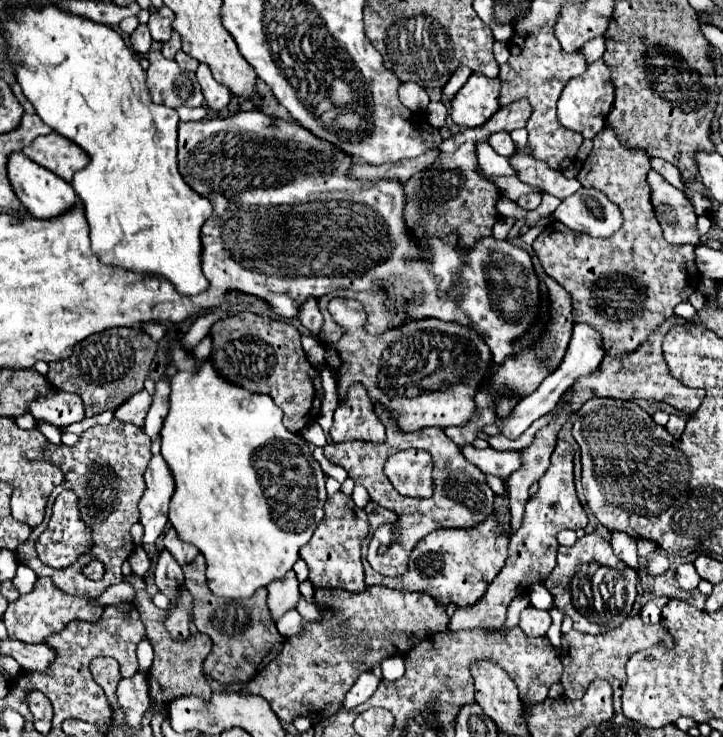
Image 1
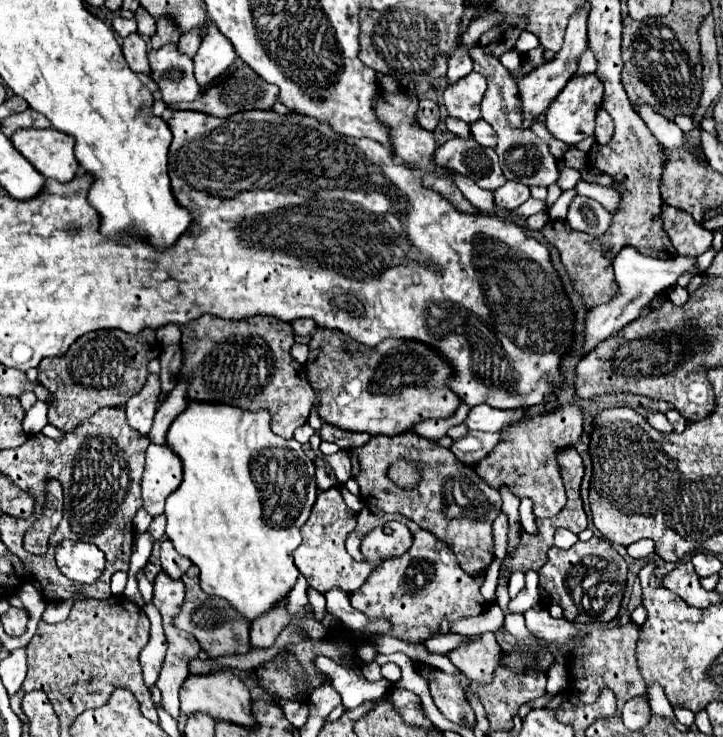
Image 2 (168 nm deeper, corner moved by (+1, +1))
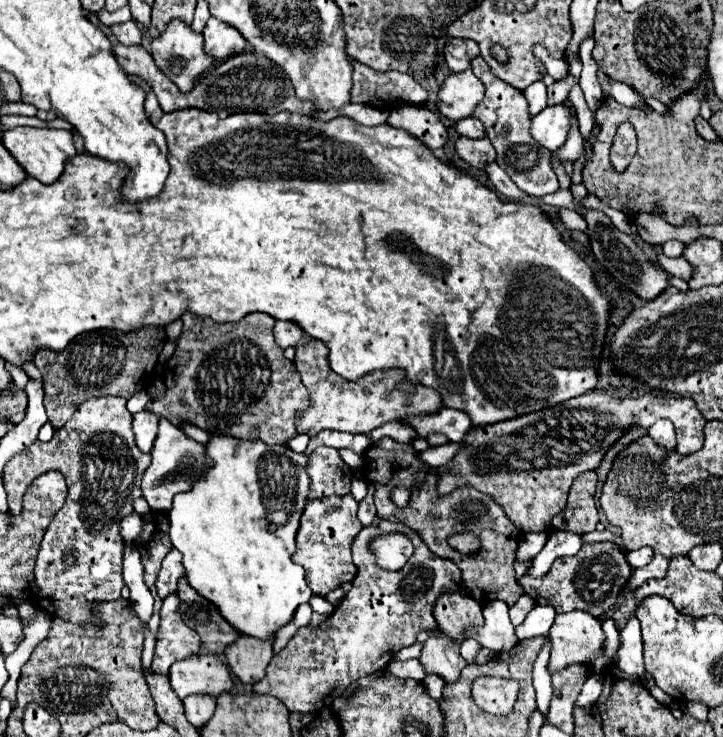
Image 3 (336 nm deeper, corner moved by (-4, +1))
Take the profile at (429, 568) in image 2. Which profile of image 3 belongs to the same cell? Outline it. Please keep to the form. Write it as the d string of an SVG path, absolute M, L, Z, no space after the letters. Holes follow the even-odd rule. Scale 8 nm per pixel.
M375 518L375 522L363 528L355 538L353 562L359 572L341 604L317 630L309 626L299 628L289 644L273 656L267 666L267 676L253 686L253 692L279 698L291 712L319 712L323 706L329 708L333 698L343 694L351 682L383 670L395 652L415 644L415 636L421 630L437 626L433 606L443 590L467 594L459 568L455 568L451 560L435 556L405 524L391 524ZM397 532L413 542L413 556L401 570L383 570L371 562L371 540Z

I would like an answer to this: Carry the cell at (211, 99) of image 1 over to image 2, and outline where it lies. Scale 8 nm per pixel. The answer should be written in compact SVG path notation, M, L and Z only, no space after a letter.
M210 24L208 36L202 40L200 50L194 56L194 76L202 90L210 88L210 84L222 76L234 62L236 52L230 40L218 32L214 24Z

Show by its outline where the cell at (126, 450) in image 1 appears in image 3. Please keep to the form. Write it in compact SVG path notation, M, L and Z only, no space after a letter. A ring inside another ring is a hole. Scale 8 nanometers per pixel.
M119 396L85 400L83 404L79 404L75 416L55 430L55 436L49 442L35 440L29 448L11 458L5 466L3 484L13 514L21 512L21 498L27 486L47 470L59 470L65 476L69 488L63 508L55 514L55 522L51 522L45 532L45 540L41 542L35 566L35 578L39 586L37 606L55 618L75 624L97 624L99 622L99 618L95 616L97 604L105 600L117 600L121 596L121 588L125 586L121 574L123 538L119 534L119 522L123 516L133 512L133 500L141 496L141 476L151 462L151 456L143 454L135 446L131 420L133 416L125 408L125 400ZM65 554L73 554L75 564L67 566L63 562Z

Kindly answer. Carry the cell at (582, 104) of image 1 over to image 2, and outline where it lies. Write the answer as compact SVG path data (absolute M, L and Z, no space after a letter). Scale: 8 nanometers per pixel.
M586 74L586 76L572 76L570 82L564 86L564 90L550 102L544 120L546 126L550 128L550 132L566 142L566 144L578 144L580 140L594 136L594 120L598 110L602 108L602 100L604 100L604 88L602 88L602 80L598 80L596 74Z

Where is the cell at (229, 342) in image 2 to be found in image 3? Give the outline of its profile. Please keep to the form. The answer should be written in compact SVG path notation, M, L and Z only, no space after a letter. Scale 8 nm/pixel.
M187 312L183 318L183 332L177 338L175 354L167 360L163 370L165 394L147 404L147 410L159 418L171 420L179 426L181 422L193 424L207 432L221 432L235 436L237 440L263 440L263 444L283 444L295 432L297 412L309 406L307 388L301 382L301 376L291 360L283 356L283 350L275 344L273 324L275 320L269 314L253 312L243 316L239 322L217 324L211 318L195 316Z

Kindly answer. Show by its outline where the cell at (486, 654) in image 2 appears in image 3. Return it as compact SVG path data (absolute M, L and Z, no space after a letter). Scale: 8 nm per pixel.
M443 592L435 602L435 620L441 632L447 632L457 642L463 642L463 628L469 624L483 624L481 604L473 598L459 596L459 592Z

